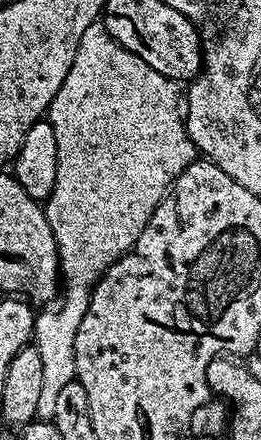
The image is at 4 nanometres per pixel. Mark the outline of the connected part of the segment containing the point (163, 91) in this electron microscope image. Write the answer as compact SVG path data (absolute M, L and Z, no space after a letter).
M95 23L84 31L84 39L80 39L80 47L76 51L76 59L72 59L72 71L64 79L60 86L60 91L56 91L56 99L52 99L48 110L48 119L52 123L52 131L56 131L56 183L54 190L44 202L46 218L52 227L52 235L58 244L58 268L60 270L60 296L56 303L47 304L45 307L37 310L34 319L34 339L32 344L36 351L40 351L42 360L44 383L41 384L42 393L40 395L40 407L38 408L37 420L53 422L54 412L56 411L56 398L60 396L60 391L67 383L76 380L74 372L76 371L76 331L80 331L80 319L84 319L84 311L88 311L90 302L90 293L94 289L94 284L99 281L108 271L112 263L119 261L124 254L136 243L138 236L144 231L144 227L150 221L151 215L156 211L156 207L170 191L170 186L174 180L179 177L190 166L191 161L195 160L196 150L192 139L186 130L184 120L184 97L180 92L179 86L170 81L152 67L148 67L140 59L139 55L129 53L109 34L102 23Z

